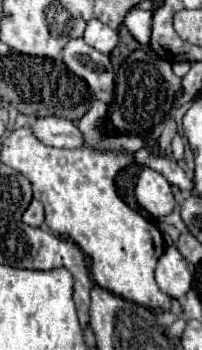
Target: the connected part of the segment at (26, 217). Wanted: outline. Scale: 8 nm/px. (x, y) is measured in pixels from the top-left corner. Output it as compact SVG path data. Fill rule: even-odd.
M31 200L29 208L23 214L23 222L29 226L41 226L43 224L43 204L39 200Z

